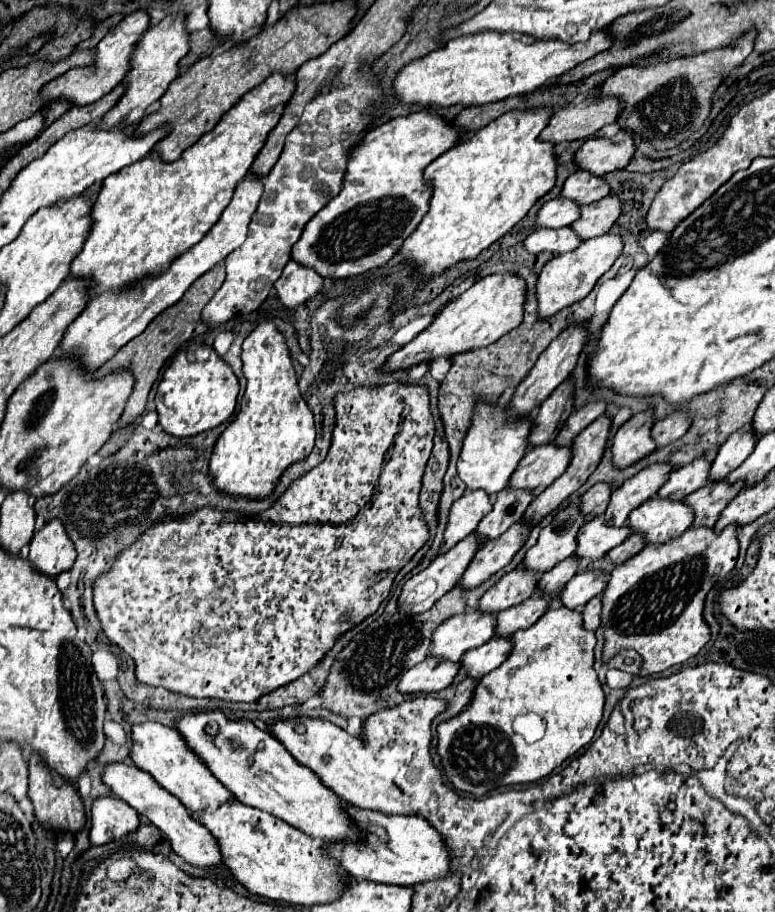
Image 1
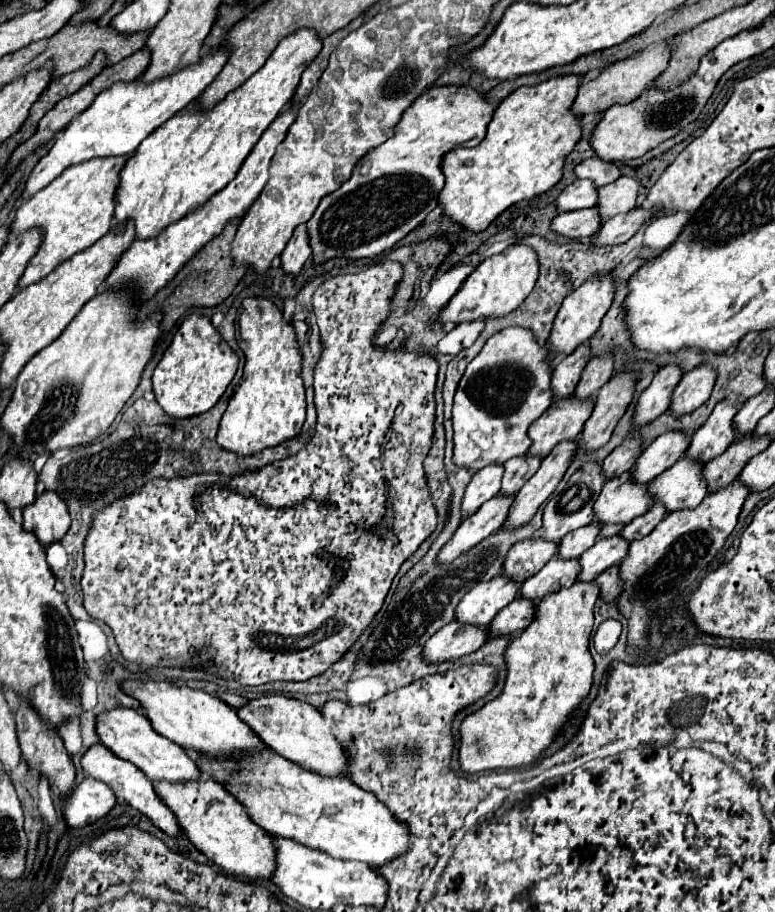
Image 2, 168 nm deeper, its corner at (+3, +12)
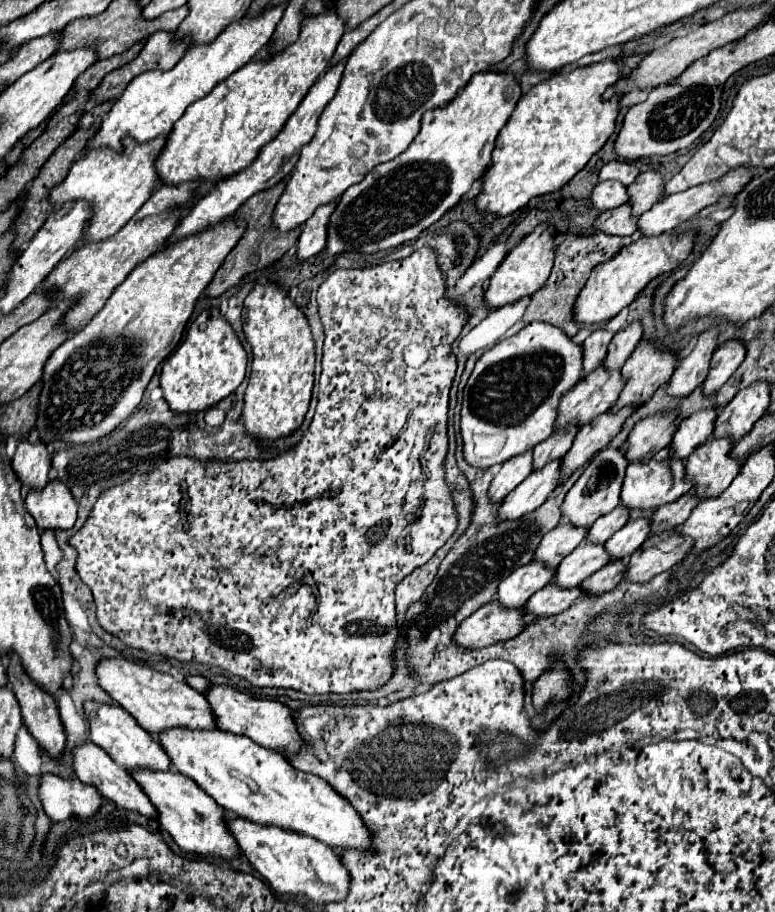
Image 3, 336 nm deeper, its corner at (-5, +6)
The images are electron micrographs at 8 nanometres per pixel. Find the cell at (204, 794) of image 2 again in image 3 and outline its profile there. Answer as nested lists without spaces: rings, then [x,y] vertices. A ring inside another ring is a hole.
[[[134,768],[128,770],[128,774],[140,784],[140,788],[150,798],[152,806],[158,812],[158,822],[168,834],[172,834],[174,842],[184,852],[196,852],[204,856],[224,856],[234,858],[240,854],[236,840],[232,838],[230,830],[226,828],[226,816],[232,812],[226,812],[222,806],[216,804],[196,782],[192,782],[188,776],[176,772],[176,770],[150,770],[150,768]]]

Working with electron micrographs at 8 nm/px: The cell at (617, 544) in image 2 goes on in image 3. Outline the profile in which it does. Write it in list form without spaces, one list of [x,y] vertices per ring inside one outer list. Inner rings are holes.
[[[638,518],[638,520],[630,520],[624,528],[620,528],[608,542],[606,542],[606,550],[610,552],[612,560],[618,558],[628,558],[630,554],[634,554],[642,542],[650,536],[650,522],[648,518]]]

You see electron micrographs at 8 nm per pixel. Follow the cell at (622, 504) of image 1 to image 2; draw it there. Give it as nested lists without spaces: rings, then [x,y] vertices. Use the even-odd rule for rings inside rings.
[[[668,432],[656,438],[650,446],[642,450],[638,456],[634,468],[632,468],[632,480],[638,484],[646,484],[664,470],[668,470],[676,460],[680,460],[688,448],[688,438],[680,432]]]

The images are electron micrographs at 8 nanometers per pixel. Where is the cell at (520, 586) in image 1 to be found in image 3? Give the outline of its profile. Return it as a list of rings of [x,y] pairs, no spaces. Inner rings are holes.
[[[562,522],[542,538],[536,550],[536,560],[548,564],[550,568],[556,568],[584,540],[586,534],[588,534],[588,528]]]

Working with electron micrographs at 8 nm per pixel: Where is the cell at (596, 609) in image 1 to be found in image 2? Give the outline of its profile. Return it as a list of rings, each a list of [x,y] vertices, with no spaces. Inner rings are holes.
[[[608,568],[606,572],[602,572],[596,580],[596,586],[600,588],[600,598],[604,598],[604,602],[608,600],[614,600],[618,594],[620,594],[620,578],[618,578],[618,568]]]

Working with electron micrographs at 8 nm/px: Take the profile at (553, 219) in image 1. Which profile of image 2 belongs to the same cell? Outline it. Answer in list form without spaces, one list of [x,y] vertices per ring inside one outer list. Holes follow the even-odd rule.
[[[576,180],[560,192],[560,196],[556,198],[556,208],[558,212],[592,208],[596,206],[596,200],[598,200],[598,192],[594,184],[590,180]]]

